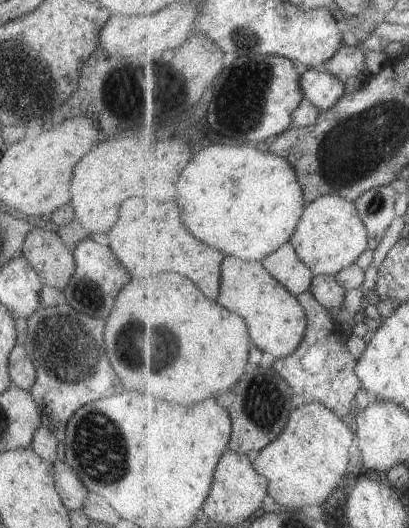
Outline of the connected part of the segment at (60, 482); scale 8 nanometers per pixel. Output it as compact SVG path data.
M56 460L53 464L53 483L61 504L67 512L81 510L88 490L79 477L64 462Z

